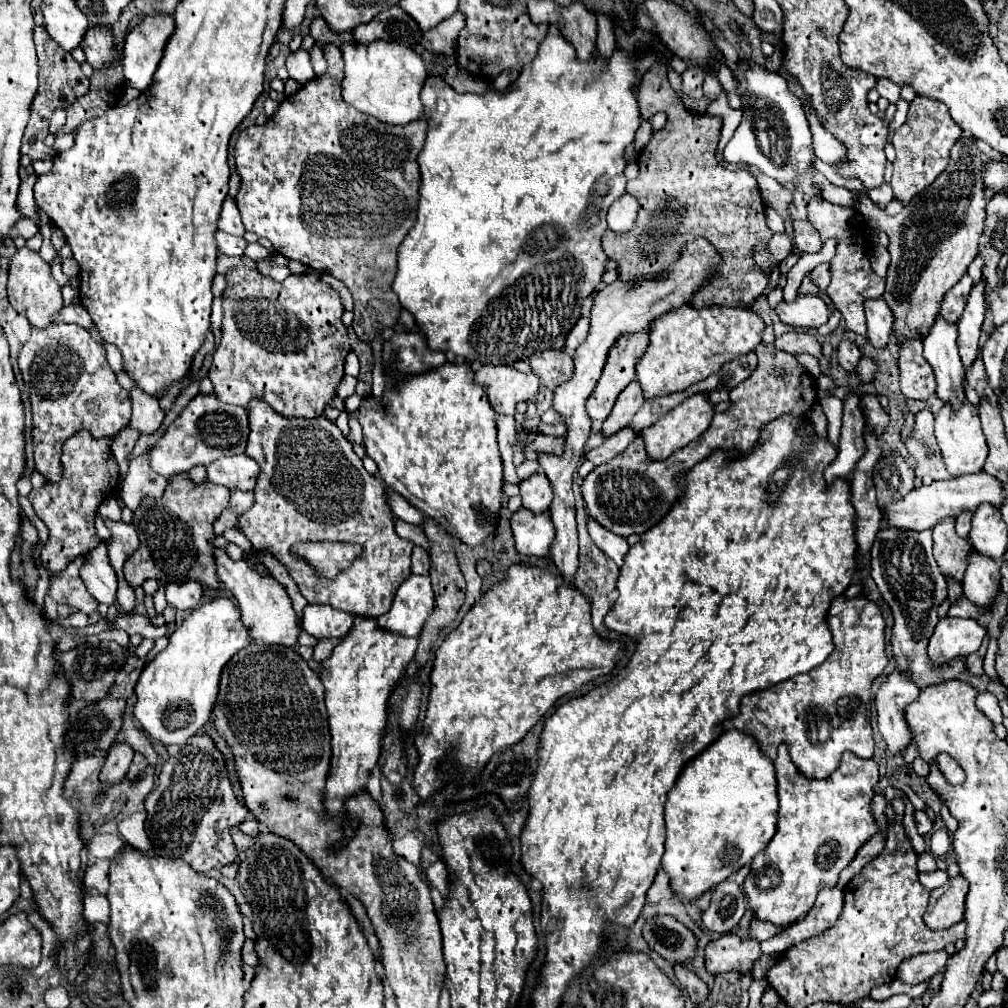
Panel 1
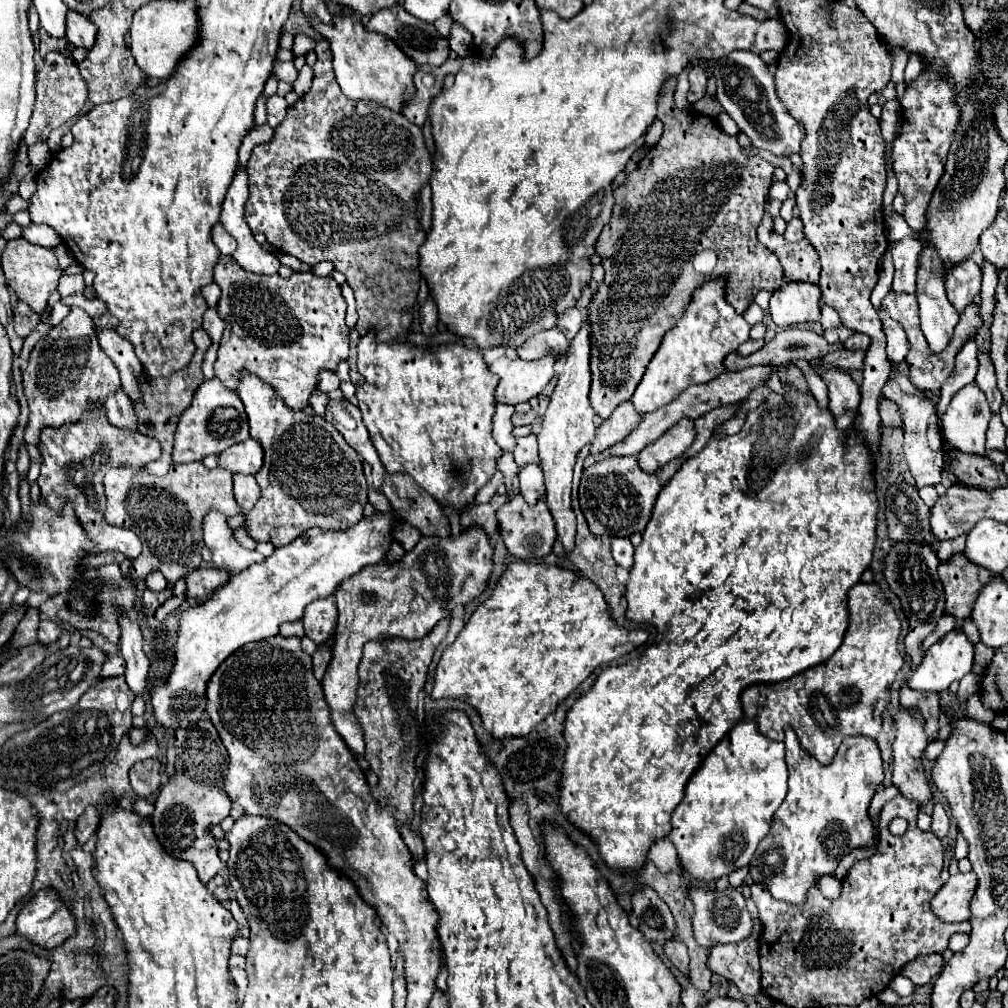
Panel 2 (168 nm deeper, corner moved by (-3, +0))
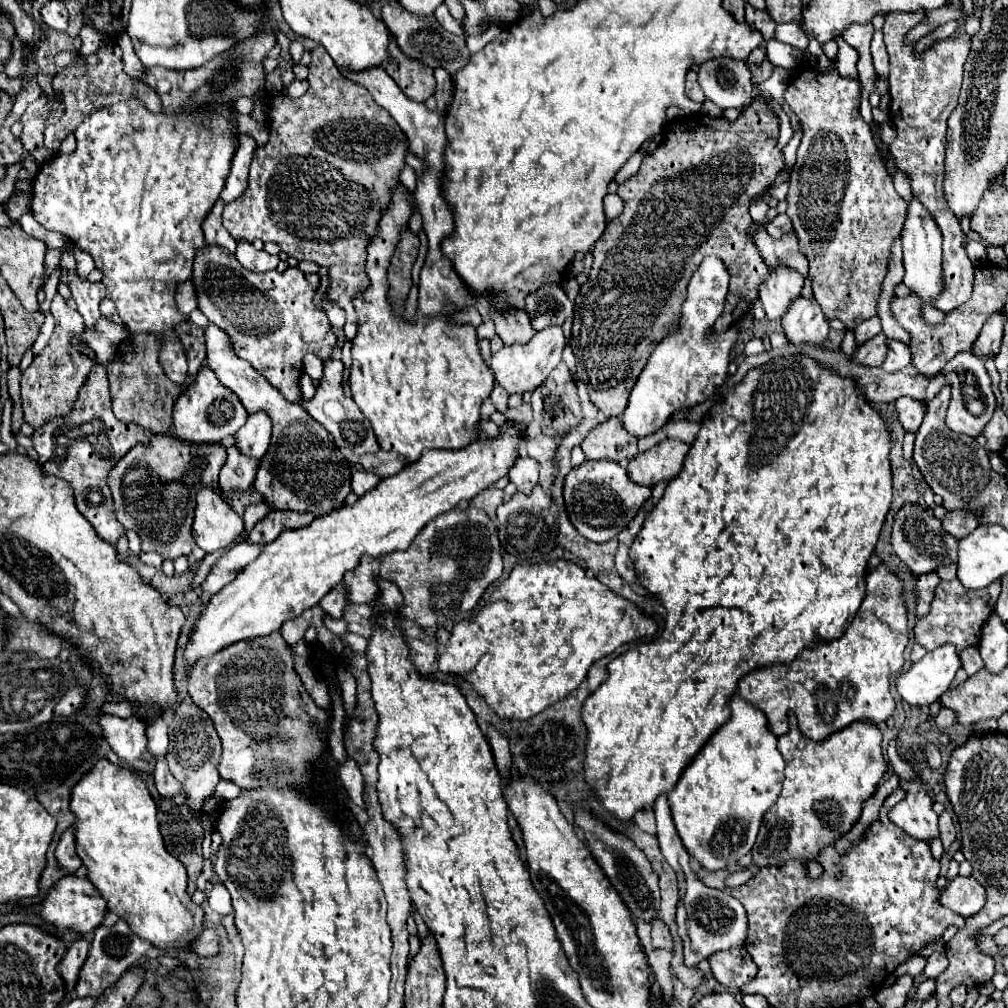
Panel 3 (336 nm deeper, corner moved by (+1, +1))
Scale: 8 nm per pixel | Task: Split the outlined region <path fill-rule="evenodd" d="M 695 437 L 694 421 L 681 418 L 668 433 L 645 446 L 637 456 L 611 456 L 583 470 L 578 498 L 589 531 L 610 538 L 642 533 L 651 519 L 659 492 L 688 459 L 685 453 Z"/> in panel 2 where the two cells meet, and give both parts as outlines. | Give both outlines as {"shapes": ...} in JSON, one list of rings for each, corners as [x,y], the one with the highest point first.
{"shapes":[[[[681,418],[677,425],[663,433],[657,441],[645,446],[637,455],[640,468],[651,474],[678,456],[684,455],[697,437],[695,423],[691,418]]],[[[685,454],[678,456],[651,474],[641,470],[635,455],[611,456],[583,470],[578,498],[589,531],[610,538],[642,533],[651,519],[659,492],[687,459]]]]}

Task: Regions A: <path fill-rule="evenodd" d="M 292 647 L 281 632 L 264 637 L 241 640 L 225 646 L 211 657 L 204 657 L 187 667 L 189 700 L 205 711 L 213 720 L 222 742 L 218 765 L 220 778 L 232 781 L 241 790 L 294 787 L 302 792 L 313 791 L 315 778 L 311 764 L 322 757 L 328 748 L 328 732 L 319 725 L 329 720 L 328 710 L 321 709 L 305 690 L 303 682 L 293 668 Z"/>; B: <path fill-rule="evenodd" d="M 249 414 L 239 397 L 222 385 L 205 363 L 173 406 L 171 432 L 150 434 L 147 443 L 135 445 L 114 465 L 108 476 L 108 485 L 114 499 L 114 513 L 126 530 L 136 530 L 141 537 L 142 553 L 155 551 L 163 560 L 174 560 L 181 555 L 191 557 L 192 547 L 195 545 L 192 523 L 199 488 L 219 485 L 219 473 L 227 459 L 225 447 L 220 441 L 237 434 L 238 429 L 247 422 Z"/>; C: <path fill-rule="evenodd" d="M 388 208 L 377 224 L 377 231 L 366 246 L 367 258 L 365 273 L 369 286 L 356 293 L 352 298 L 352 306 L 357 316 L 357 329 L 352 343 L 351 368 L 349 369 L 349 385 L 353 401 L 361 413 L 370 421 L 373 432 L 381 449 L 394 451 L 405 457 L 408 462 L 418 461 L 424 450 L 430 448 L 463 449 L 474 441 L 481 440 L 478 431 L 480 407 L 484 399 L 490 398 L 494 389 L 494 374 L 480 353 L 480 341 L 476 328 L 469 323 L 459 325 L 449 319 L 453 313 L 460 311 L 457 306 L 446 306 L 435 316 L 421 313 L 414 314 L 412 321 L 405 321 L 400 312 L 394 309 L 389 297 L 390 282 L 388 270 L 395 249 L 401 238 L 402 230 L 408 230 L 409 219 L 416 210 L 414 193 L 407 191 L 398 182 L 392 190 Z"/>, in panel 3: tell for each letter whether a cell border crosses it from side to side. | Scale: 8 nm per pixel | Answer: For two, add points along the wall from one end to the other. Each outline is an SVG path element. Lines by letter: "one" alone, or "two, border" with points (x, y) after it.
A: one
B: two, border (171, 431), (179, 439), (190, 443), (219, 442)
C: one

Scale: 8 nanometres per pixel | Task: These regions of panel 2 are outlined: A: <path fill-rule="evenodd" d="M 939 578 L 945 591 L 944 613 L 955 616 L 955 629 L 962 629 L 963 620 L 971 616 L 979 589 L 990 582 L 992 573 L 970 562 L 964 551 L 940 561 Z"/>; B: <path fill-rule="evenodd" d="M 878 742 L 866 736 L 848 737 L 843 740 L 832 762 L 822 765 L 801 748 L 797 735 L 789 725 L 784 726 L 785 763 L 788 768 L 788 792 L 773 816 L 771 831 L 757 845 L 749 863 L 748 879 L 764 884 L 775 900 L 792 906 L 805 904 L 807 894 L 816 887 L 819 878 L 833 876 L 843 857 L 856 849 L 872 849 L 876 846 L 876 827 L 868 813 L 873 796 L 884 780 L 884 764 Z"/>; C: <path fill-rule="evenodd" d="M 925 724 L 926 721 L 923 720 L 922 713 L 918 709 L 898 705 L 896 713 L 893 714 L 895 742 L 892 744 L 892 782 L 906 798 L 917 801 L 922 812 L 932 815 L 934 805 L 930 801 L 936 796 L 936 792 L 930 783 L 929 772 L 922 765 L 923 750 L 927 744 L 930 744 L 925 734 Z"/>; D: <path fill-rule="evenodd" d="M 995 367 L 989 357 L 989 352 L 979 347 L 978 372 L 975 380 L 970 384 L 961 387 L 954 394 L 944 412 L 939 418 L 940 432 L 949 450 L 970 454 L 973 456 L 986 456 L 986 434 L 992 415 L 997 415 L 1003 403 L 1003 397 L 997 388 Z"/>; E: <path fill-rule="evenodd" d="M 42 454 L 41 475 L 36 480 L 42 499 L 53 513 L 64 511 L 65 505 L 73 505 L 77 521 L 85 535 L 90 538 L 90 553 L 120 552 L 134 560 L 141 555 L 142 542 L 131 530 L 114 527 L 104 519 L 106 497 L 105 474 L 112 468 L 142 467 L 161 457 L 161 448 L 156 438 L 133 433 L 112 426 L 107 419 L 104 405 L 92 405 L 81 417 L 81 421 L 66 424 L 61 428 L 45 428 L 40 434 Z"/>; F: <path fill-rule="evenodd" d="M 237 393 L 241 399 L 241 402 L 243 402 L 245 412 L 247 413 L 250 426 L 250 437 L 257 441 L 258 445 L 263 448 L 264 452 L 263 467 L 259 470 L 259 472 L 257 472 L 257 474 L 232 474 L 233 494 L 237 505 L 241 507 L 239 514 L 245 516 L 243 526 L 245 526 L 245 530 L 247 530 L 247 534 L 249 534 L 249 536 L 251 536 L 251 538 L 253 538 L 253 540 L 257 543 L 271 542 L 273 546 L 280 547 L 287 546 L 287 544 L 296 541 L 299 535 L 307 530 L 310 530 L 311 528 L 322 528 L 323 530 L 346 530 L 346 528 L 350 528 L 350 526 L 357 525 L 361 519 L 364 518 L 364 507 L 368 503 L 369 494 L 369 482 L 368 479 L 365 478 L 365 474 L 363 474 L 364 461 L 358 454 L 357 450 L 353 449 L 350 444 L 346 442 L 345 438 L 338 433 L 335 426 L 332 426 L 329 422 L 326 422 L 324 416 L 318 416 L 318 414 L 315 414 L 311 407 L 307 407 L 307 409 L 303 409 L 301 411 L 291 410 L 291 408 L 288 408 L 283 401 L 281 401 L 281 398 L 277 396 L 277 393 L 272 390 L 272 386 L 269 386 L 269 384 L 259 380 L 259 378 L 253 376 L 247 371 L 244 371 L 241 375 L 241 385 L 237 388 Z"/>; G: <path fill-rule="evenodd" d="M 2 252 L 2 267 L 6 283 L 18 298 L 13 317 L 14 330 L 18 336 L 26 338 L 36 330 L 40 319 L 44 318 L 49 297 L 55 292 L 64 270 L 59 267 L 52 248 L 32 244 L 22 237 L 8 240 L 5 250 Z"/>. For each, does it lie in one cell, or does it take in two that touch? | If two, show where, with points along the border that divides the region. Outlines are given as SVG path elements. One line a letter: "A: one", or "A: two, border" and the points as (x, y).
A: one
B: one
C: one
D: two, border (974, 380), (986, 397), (992, 414)
E: one
F: two, border (254, 474), (256, 484), (260, 490), (260, 497), (244, 515)
G: two, border (18, 301), (24, 301), (41, 317)

